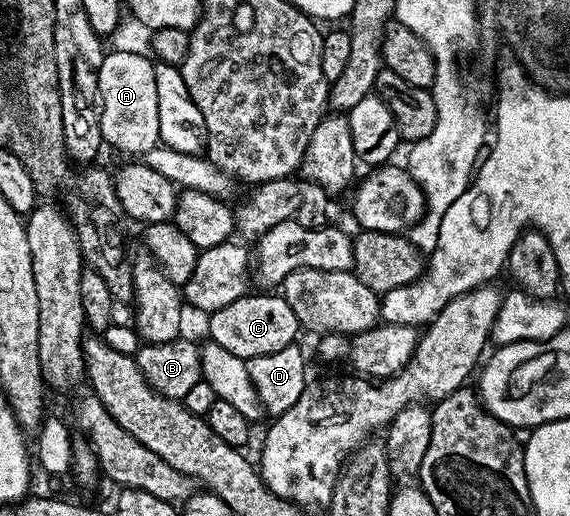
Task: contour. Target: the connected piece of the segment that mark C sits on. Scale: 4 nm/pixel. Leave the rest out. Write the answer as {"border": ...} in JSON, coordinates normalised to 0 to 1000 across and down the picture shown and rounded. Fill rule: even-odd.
{"border":[[[446,572],[425,574],[414,585],[367,607],[365,612],[368,620],[367,657],[377,667],[393,671],[393,678],[414,686],[428,700],[463,686],[477,686],[484,678],[498,678],[507,667],[525,657],[521,651],[526,622],[519,609],[512,609],[512,593],[505,593],[505,585],[495,572]]]}

